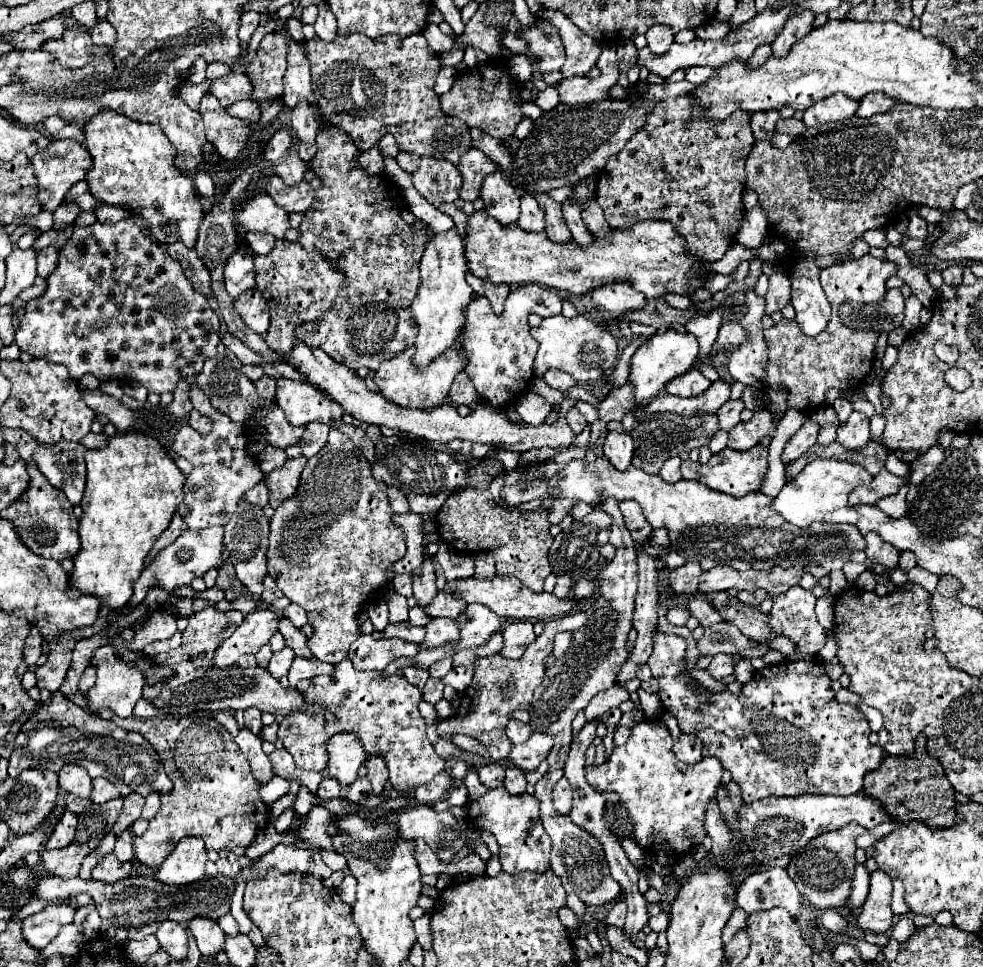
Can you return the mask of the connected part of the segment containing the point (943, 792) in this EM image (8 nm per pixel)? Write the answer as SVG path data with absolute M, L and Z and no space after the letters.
M919 735L915 739L915 753L911 755L887 755L879 769L869 771L865 775L863 785L865 795L883 803L887 813L901 823L909 823L913 819L927 823L929 827L951 827L957 817L957 801L955 789L947 781L941 763L931 757L925 749L925 739Z

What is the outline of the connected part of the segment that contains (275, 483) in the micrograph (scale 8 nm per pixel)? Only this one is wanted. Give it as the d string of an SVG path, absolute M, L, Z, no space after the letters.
M299 455L295 459L287 459L287 463L283 467L275 469L273 473L269 473L265 477L265 483L269 489L269 505L273 509L277 509L283 499L287 499L295 493L299 475L301 475L305 463L307 463L307 457L303 457L303 455Z

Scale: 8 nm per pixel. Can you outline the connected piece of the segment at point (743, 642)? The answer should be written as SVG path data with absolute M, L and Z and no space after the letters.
M717 623L709 629L705 629L703 637L697 641L699 657L715 657L717 653L739 653L747 659L751 659L751 649L757 643L749 641L741 635L741 631L731 623Z

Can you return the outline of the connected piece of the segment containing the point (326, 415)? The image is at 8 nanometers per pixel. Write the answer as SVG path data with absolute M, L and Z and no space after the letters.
M277 379L275 403L285 411L287 421L291 423L333 423L339 421L343 413L339 403L319 395L319 391L313 385L289 379Z

